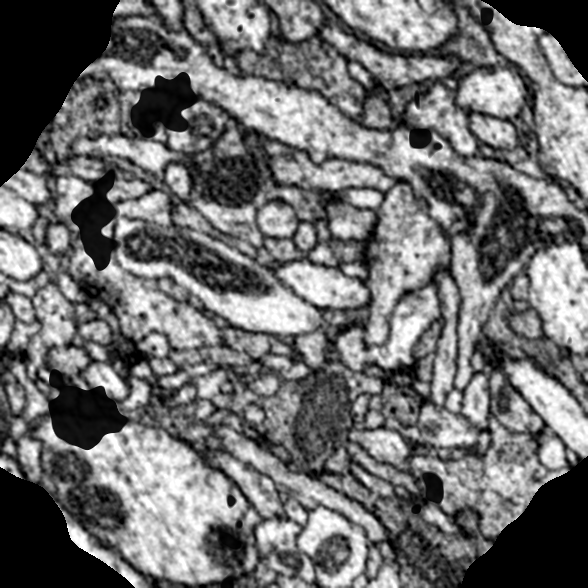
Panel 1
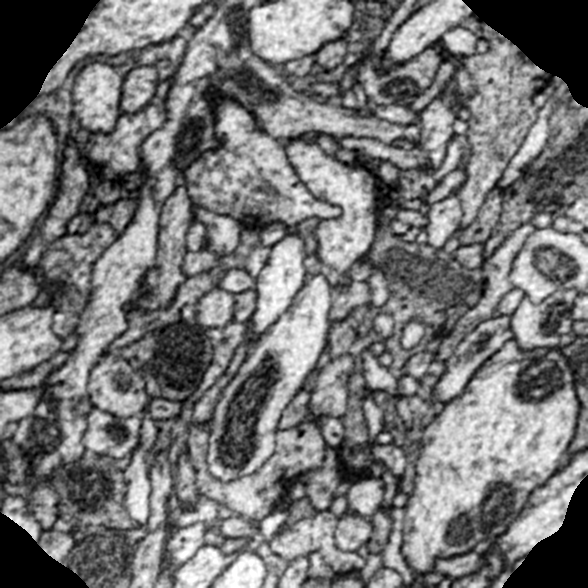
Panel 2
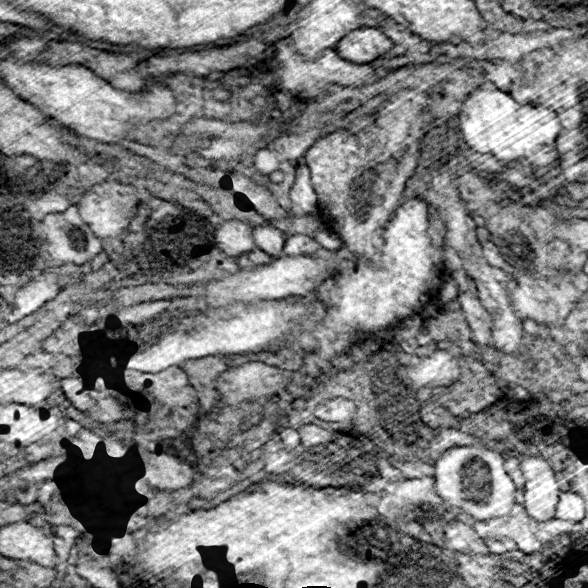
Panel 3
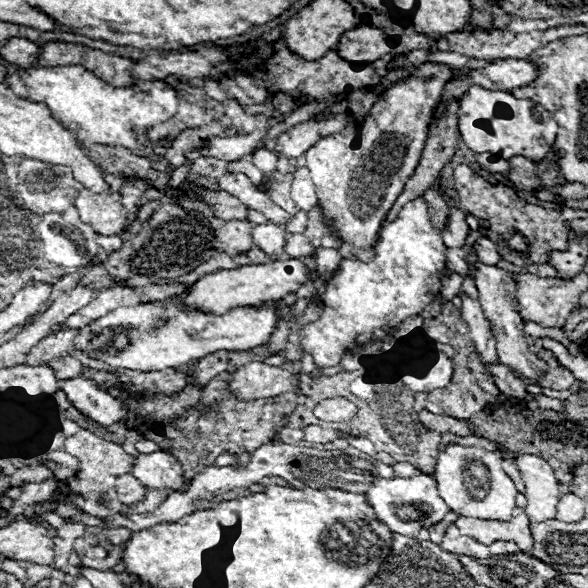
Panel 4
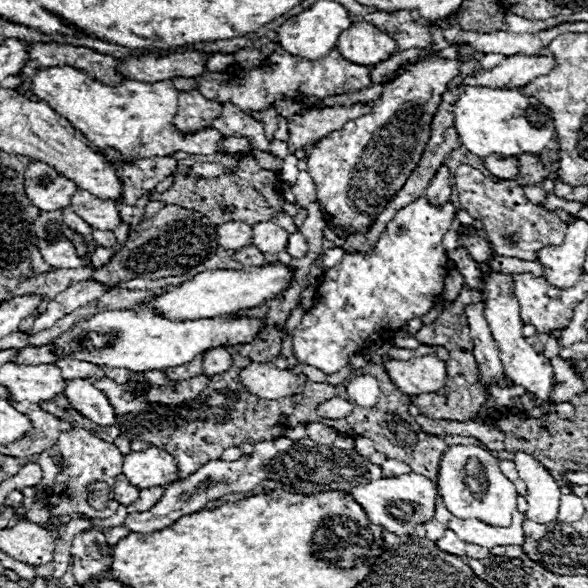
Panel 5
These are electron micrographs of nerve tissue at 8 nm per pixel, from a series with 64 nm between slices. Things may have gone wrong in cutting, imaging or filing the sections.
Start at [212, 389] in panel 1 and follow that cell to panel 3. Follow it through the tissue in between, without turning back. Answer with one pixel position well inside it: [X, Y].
[297, 387]

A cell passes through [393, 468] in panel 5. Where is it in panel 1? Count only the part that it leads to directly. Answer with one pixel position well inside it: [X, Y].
[295, 511]

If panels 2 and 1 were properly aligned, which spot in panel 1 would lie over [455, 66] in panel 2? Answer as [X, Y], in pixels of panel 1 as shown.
[527, 448]

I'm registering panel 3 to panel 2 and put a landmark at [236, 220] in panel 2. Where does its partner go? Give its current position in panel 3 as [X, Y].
[318, 203]

